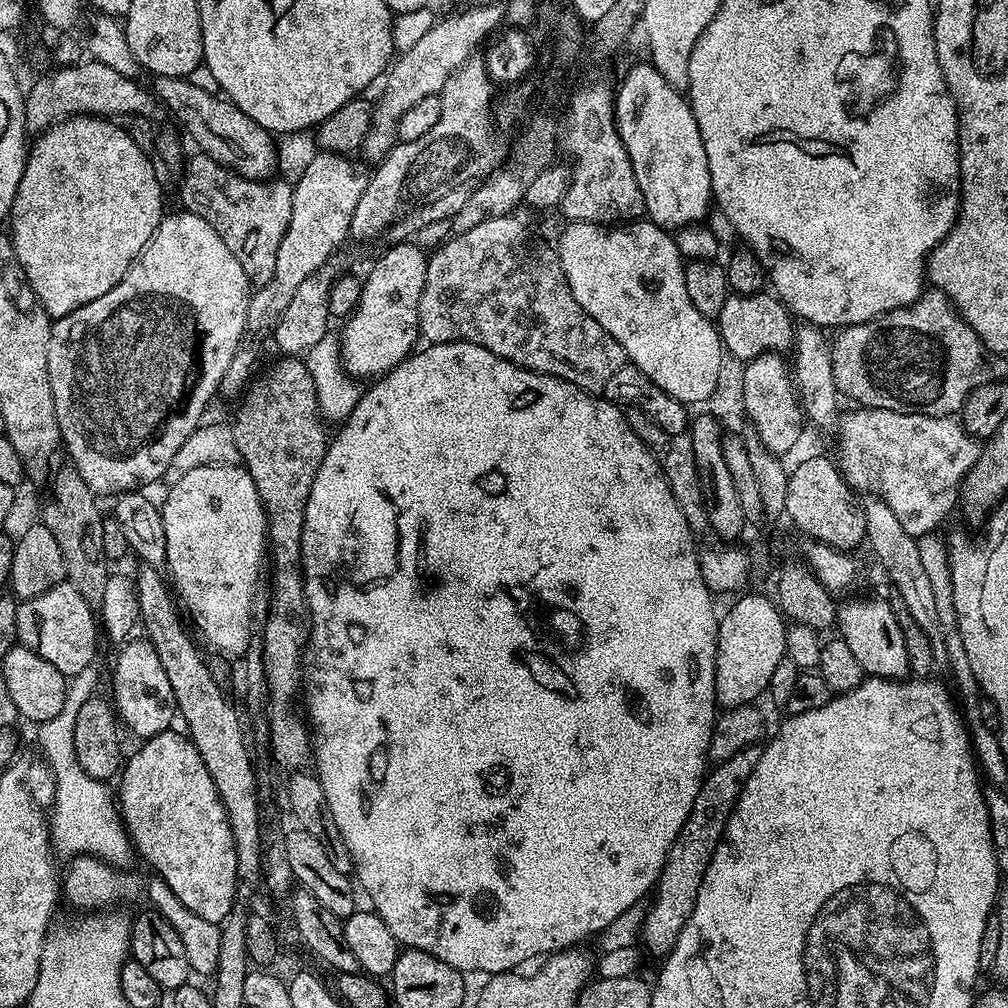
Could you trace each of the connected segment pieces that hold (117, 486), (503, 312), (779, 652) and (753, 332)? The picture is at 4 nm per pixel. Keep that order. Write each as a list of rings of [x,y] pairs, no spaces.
[[[169,211],[165,215],[158,230],[142,250],[142,254],[130,266],[130,270],[126,270],[122,282],[118,282],[114,290],[106,290],[102,298],[94,298],[94,302],[86,302],[86,306],[78,306],[78,310],[59,317],[53,323],[52,337],[48,340],[48,373],[63,447],[68,447],[68,456],[72,459],[69,460],[71,467],[76,468],[78,474],[82,474],[82,482],[86,482],[89,490],[101,497],[143,489],[143,484],[154,483],[171,464],[174,464],[178,450],[184,445],[186,438],[190,438],[190,434],[201,427],[203,420],[200,419],[203,418],[212,395],[215,397],[220,391],[222,374],[226,374],[241,340],[246,336],[248,303],[254,288],[246,270],[242,270],[242,262],[238,262],[238,258],[230,254],[226,242],[218,238],[214,226],[210,226],[206,218],[202,218],[196,212],[179,211]]]
[[[512,214],[490,218],[486,222],[479,223],[478,226],[471,227],[466,233],[453,235],[451,237],[452,240],[446,241],[436,253],[431,253],[428,256],[426,286],[422,290],[422,298],[418,306],[421,337],[425,341],[434,344],[446,344],[453,340],[465,340],[490,350],[490,354],[498,354],[498,358],[511,360],[519,368],[528,368],[532,372],[540,372],[543,376],[557,376],[574,386],[578,386],[583,392],[603,393],[606,382],[610,382],[610,377],[626,363],[622,346],[618,346],[618,342],[614,342],[614,338],[610,338],[610,334],[606,334],[606,330],[602,330],[602,326],[598,326],[598,322],[594,322],[594,318],[590,318],[590,314],[586,314],[586,310],[582,310],[582,306],[578,306],[578,302],[566,282],[566,274],[560,265],[559,251],[553,245],[551,248],[546,241],[539,240],[522,221],[515,220],[515,218],[516,216]]]
[[[741,595],[728,613],[719,617],[716,626],[716,703],[721,709],[752,704],[768,691],[770,674],[786,655],[785,617],[775,599]]]
[[[767,291],[753,296],[732,294],[729,295],[726,306],[722,306],[718,331],[727,355],[737,356],[740,362],[747,362],[767,352],[787,353],[787,348],[789,351],[794,344],[794,317],[779,298]]]

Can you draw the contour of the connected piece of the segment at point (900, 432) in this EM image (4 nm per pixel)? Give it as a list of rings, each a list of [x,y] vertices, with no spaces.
[[[863,406],[857,407],[852,411],[856,412],[850,413],[845,420],[843,417],[838,424],[838,429],[840,428],[840,456],[838,455],[838,467],[844,479],[852,485],[853,489],[859,490],[861,493],[869,496],[877,496],[882,502],[886,502],[886,506],[890,506],[890,510],[894,510],[894,515],[898,517],[898,522],[902,522],[902,530],[906,530],[906,534],[919,538],[935,533],[937,531],[936,527],[938,527],[955,508],[957,511],[960,498],[960,484],[966,478],[968,471],[974,466],[974,462],[978,462],[982,447],[981,441],[977,439],[977,437],[971,436],[969,432],[964,429],[963,423],[961,423],[959,419],[951,416],[902,414],[898,410],[882,410],[881,408],[865,408]]]

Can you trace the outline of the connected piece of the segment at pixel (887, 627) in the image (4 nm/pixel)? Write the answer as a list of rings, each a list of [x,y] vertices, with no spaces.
[[[887,599],[841,603],[838,608],[839,628],[839,639],[844,640],[846,646],[850,646],[854,658],[858,658],[858,666],[862,666],[865,674],[881,676],[887,680],[902,680],[909,675],[906,642]]]

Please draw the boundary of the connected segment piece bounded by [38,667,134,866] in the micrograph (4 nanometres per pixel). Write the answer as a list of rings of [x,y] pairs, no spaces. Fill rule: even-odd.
[[[90,667],[82,670],[82,674],[71,677],[62,710],[58,710],[54,718],[38,728],[38,752],[52,774],[54,785],[47,830],[53,849],[59,855],[61,852],[64,858],[96,856],[110,865],[124,866],[128,859],[133,859],[134,849],[121,821],[113,789],[111,792],[105,781],[90,778],[90,774],[86,774],[86,770],[78,766],[78,758],[74,754],[74,718],[78,718],[78,706],[82,706],[82,702],[86,702],[86,698],[90,698],[97,691],[96,683],[100,676],[96,671],[95,667]]]

